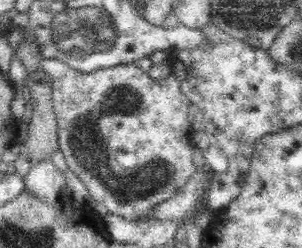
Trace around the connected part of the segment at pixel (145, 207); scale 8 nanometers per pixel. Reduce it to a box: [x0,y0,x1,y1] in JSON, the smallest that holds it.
[40,57,197,221]

